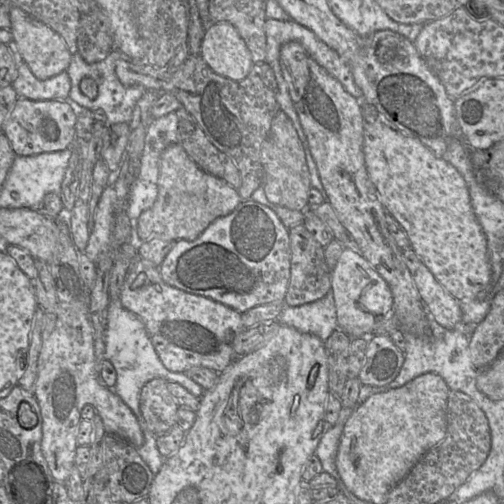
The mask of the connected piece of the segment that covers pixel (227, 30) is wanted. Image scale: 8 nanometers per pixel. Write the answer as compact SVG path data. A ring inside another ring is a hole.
M227 22L215 23L205 31L200 56L215 73L234 81L244 79L254 65L245 42Z

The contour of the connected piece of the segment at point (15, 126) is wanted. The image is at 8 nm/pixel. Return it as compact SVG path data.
M18 98L3 124L3 133L17 156L31 156L70 148L77 113L68 101L34 101Z

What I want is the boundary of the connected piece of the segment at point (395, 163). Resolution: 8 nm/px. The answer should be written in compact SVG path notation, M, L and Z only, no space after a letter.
M383 120L365 122L363 152L380 202L404 228L411 249L436 280L459 301L484 297L491 285L487 239L459 171L419 140L391 128Z

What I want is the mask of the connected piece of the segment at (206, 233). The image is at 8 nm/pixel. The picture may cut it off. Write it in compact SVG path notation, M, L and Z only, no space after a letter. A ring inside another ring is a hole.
M247 200L241 201L230 214L214 220L195 240L177 240L158 268L166 284L205 296L243 314L255 306L284 302L290 279L290 260L289 229L271 208Z

